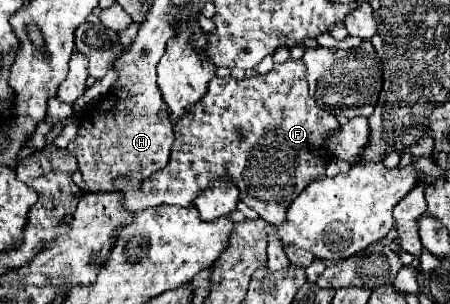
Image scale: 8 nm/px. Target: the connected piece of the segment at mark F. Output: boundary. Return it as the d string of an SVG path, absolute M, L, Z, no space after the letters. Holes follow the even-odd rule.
M286 60L282 64L276 64L268 74L236 80L232 76L218 78L214 76L208 84L208 92L186 114L186 118L178 120L178 126L174 126L174 144L170 162L160 172L154 172L150 178L142 182L138 190L130 188L126 190L126 208L140 212L146 208L154 208L160 204L174 204L174 206L192 206L194 198L200 190L206 190L210 182L216 180L228 180L240 190L240 200L254 208L260 218L264 218L268 224L278 224L282 218L286 218L286 206L294 200L294 194L300 194L312 180L318 180L324 176L328 152L324 150L324 138L338 130L340 124L336 118L320 108L316 100L308 94L306 84L306 68L302 66L302 60ZM256 132L268 132L274 142L258 142L262 134Z

